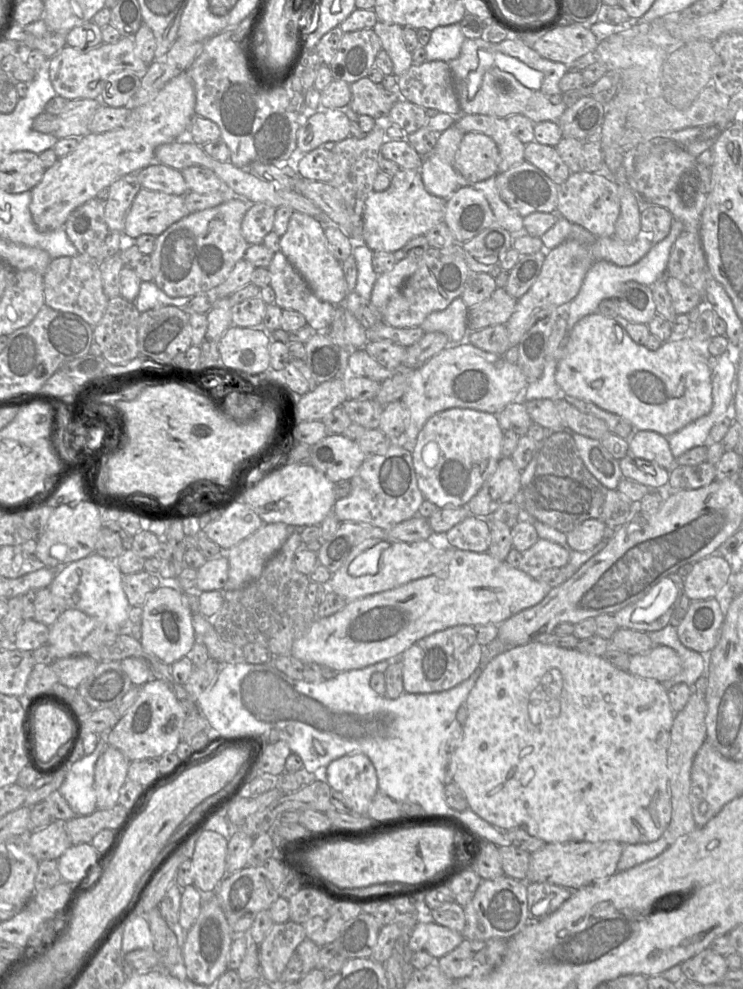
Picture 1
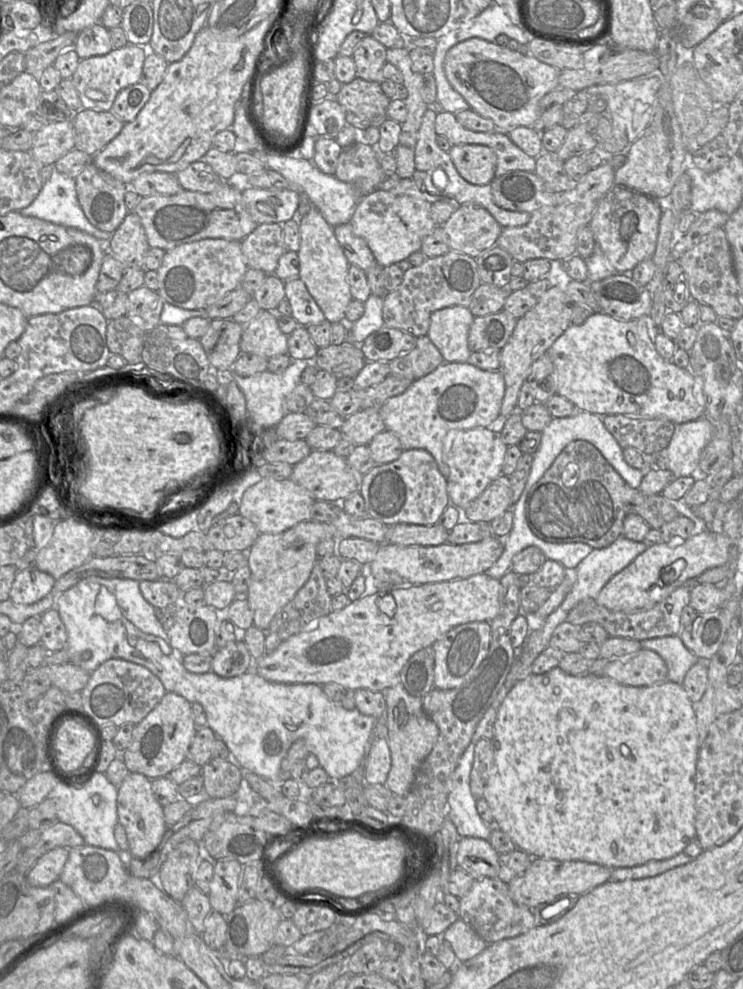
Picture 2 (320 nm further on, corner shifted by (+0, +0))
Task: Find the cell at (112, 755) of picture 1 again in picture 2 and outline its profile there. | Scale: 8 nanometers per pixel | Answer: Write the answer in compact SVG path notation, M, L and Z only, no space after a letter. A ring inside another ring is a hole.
M129 773L118 787L117 815L127 834L130 854L138 859L147 858L161 844L167 825L164 819L163 806L157 801L152 780L139 773Z

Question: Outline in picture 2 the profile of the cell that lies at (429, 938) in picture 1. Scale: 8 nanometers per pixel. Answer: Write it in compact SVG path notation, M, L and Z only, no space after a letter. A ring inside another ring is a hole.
M461 918L451 924L441 937L443 941L450 943L457 962L465 962L476 957L488 946L488 943Z

